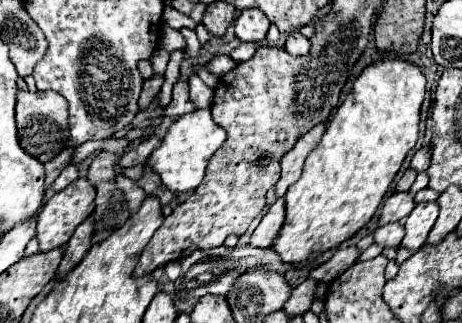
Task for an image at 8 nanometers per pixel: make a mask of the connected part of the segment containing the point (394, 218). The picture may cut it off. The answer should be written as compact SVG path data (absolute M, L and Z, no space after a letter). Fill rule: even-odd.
M408 192L392 194L382 206L382 214L378 218L378 226L386 226L390 222L400 222L402 218L406 218L412 212L414 206L416 206L416 202L414 202L414 198Z

